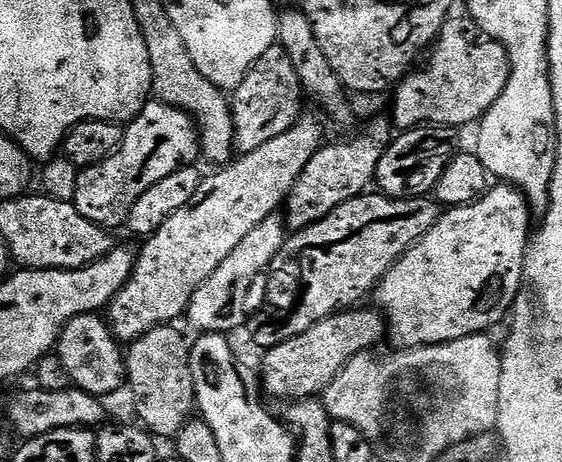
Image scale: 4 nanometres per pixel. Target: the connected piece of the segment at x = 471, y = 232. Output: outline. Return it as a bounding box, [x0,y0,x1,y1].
[376,185,532,351]

